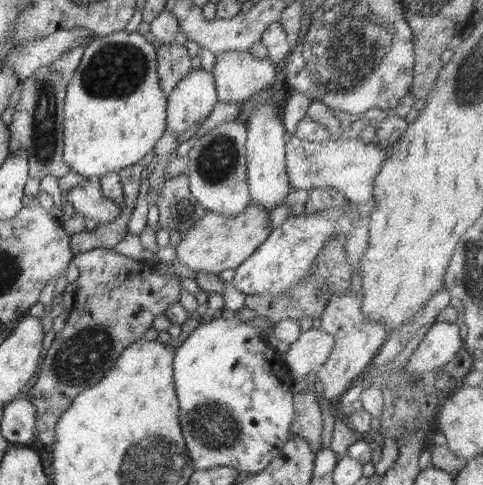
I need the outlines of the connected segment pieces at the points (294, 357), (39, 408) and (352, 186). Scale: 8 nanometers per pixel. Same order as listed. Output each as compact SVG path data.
M320 329L301 331L296 342L290 344L290 349L282 355L284 364L296 378L306 378L312 370L317 370L330 356L335 338Z
M93 248L88 252L77 254L74 262L79 270L78 287L74 293L74 304L64 328L55 334L49 350L44 356L40 375L33 388L28 392L27 399L36 409L35 438L42 444L51 447L56 438L56 425L62 413L83 390L94 386L113 366L121 352L133 342L142 338L152 327L152 321L158 314L164 314L170 304L176 304L181 298L180 269L175 269L179 277L159 275L155 267L159 260L140 262L120 254L113 248Z
M296 135L288 137L286 143L286 169L288 169L287 177L289 184L295 189L310 190L312 188L318 188L319 186L331 186L338 192L341 192L351 204L373 204L373 180L382 164L386 162L387 151L381 150L380 146L376 142L365 144L357 138L348 139L328 139L322 142L310 142Z

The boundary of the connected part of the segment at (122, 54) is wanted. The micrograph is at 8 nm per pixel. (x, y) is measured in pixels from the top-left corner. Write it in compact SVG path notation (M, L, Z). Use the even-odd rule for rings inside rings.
M126 31L112 33L110 36L95 36L92 42L86 46L84 56L78 69L75 70L73 77L68 80L64 107L63 120L63 137L64 152L63 160L68 164L70 170L74 173L81 174L82 177L101 177L106 173L120 171L124 168L141 163L145 156L155 149L156 143L160 137L167 131L167 96L163 94L156 76L157 60L156 60L157 44L149 37L140 33L130 33Z

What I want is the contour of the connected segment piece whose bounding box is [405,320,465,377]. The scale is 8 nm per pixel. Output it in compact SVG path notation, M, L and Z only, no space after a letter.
M437 320L414 350L405 371L409 377L412 374L434 372L452 360L456 352L462 348L465 346L460 337L459 322L449 323Z

